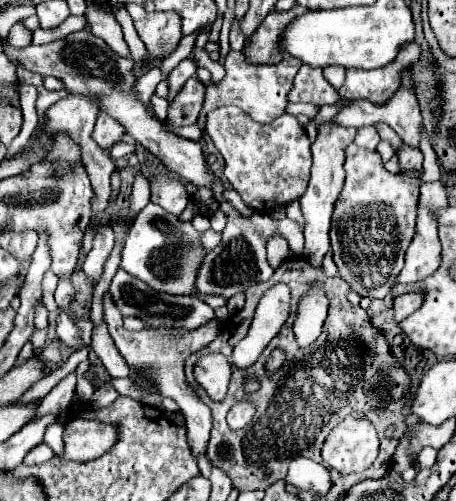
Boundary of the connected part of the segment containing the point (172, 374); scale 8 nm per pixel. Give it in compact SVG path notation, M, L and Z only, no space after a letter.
M106 294L104 298L104 318L110 330L110 336L116 344L116 348L120 350L120 354L124 356L124 360L128 362L132 374L144 378L144 380L152 380L152 384L156 384L156 390L162 396L170 396L182 410L182 414L186 416L186 430L188 430L188 444L192 448L192 456L200 458L206 452L206 444L210 438L210 428L212 428L212 414L206 408L206 404L202 404L194 390L188 386L186 378L184 378L184 358L188 358L190 354L206 348L218 334L218 326L220 320L214 318L194 330L188 328L148 328L144 332L128 332L122 328L122 314L120 310L112 304L110 294Z

